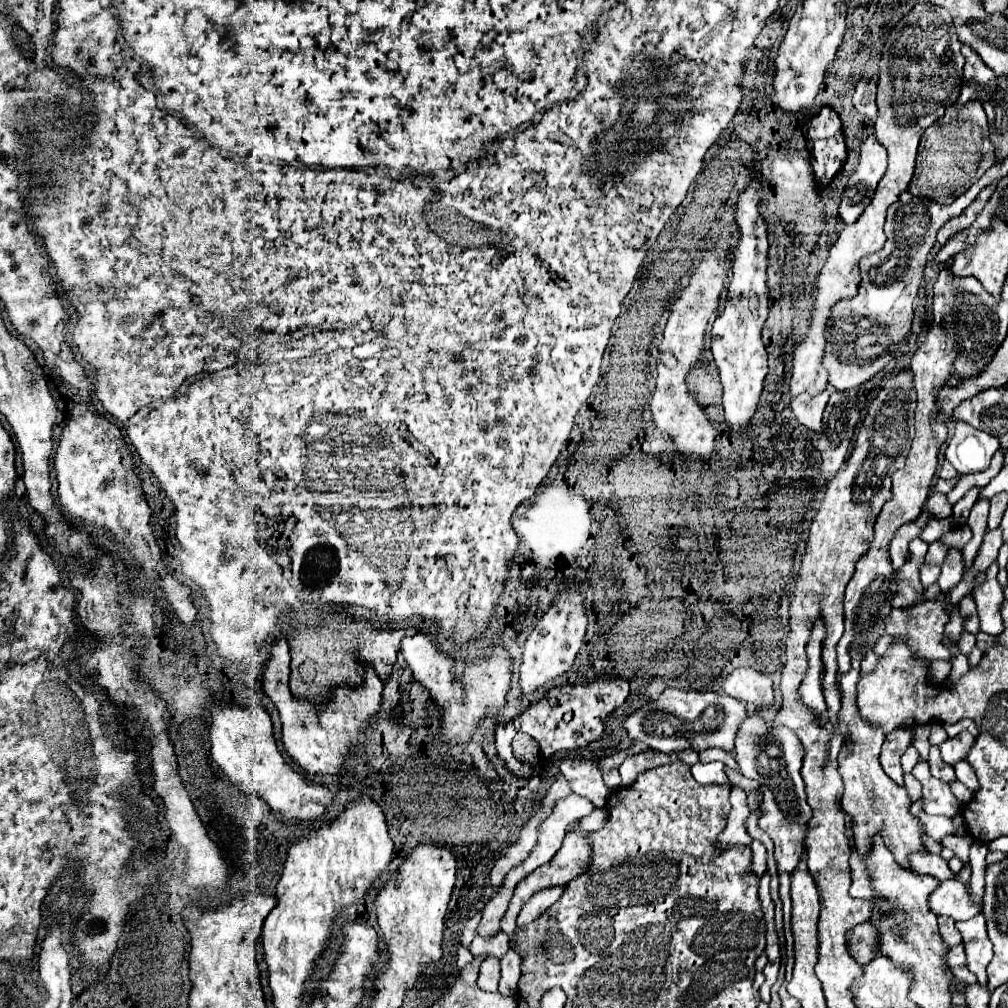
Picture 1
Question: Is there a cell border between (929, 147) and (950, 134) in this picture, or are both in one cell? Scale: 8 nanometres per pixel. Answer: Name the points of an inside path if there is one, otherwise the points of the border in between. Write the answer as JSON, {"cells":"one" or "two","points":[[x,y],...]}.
{"cells":"one","points":[[937,139]]}

